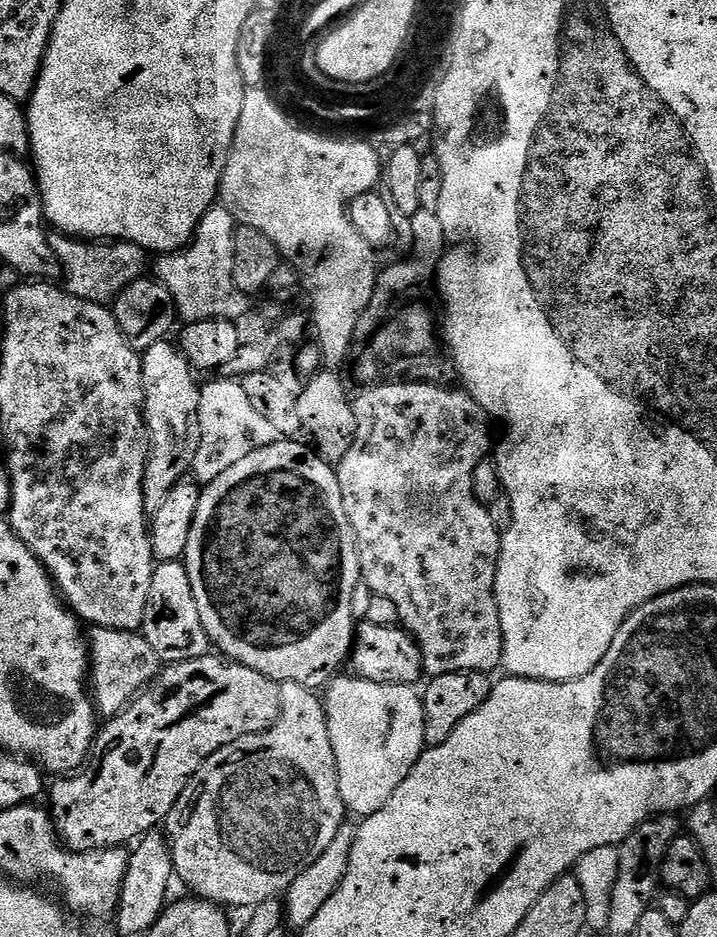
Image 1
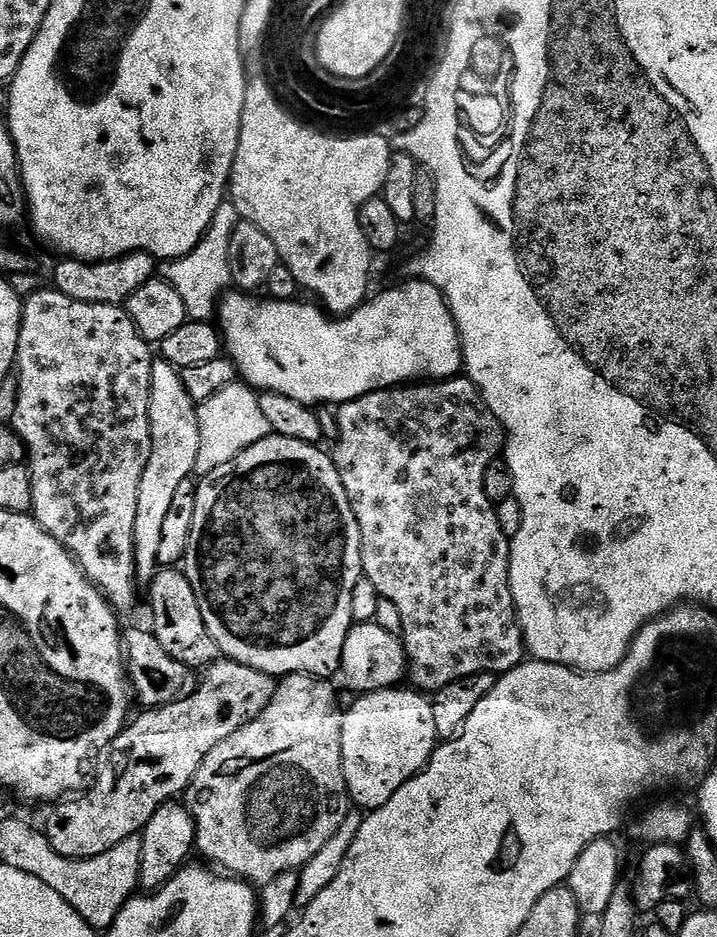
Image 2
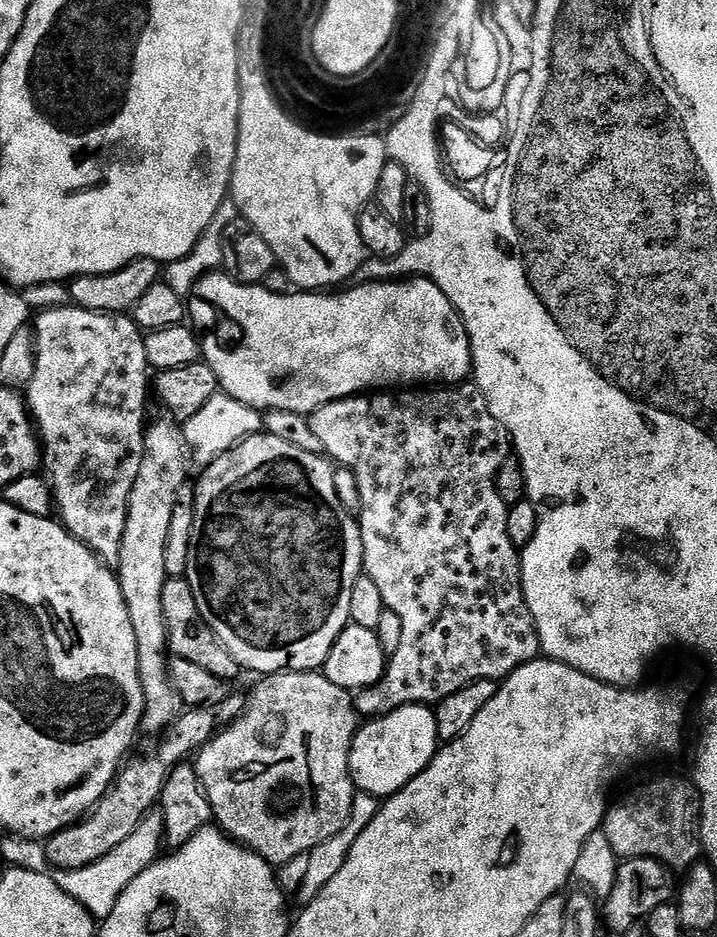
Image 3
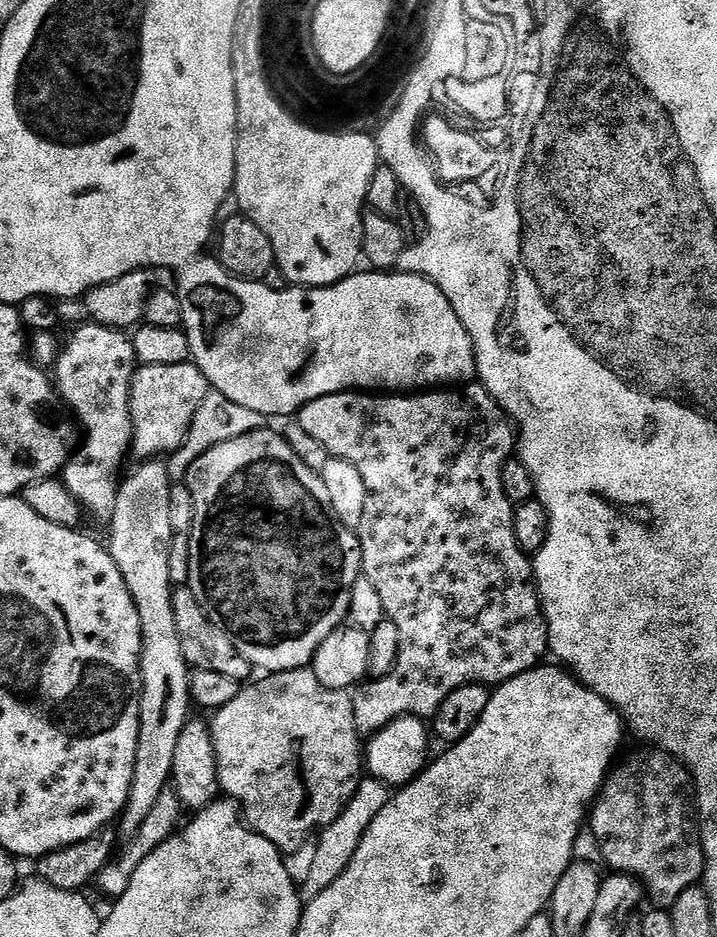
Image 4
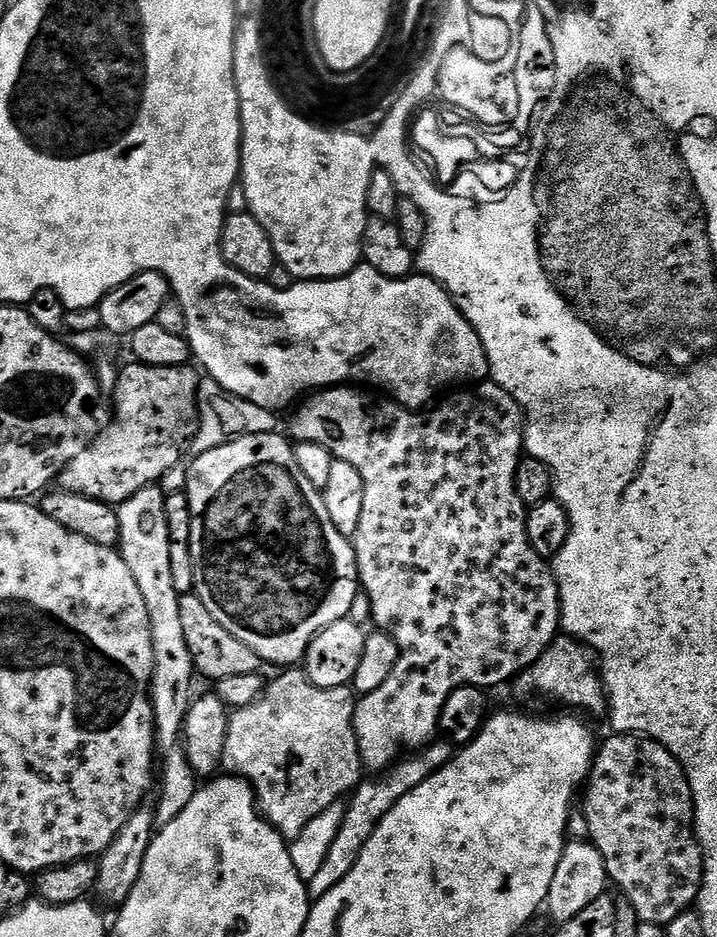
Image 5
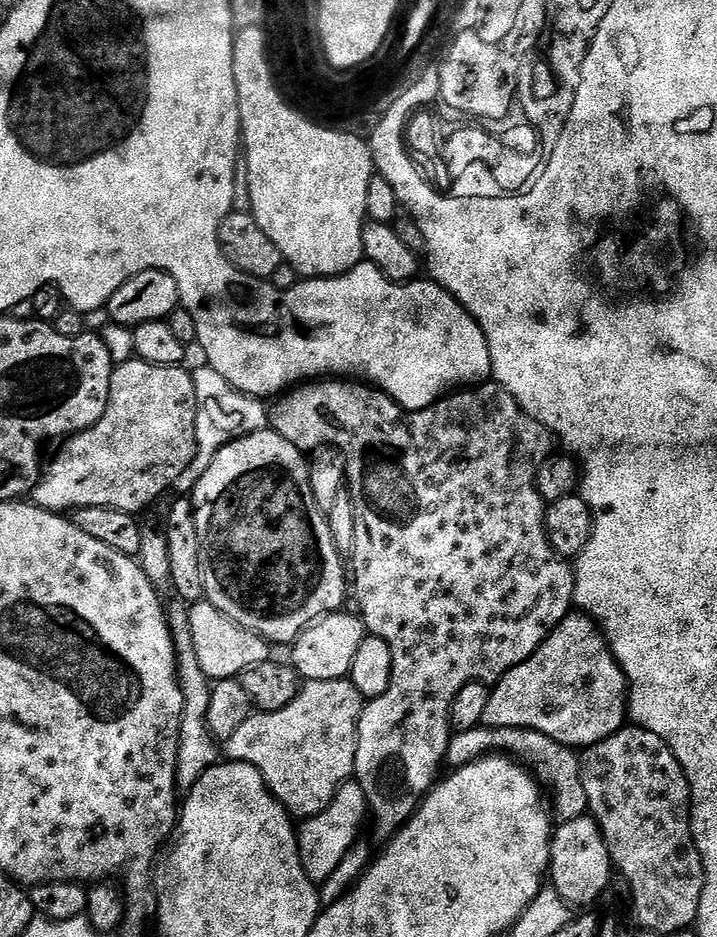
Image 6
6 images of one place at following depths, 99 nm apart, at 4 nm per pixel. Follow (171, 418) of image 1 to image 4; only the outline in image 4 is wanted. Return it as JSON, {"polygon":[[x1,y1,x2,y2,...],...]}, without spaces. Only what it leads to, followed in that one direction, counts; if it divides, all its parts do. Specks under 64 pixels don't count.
{"polygon":[[152,458,144,464,132,477,125,479,120,485,120,493,116,499,116,505,110,517,112,529,108,532,108,540,106,539,106,547,108,553,114,558,114,562,118,566,118,570,122,570,122,578,126,578,126,586,130,590,130,594,134,598,134,606,138,606,138,618,142,622,142,654,140,655,140,729,138,730,138,758,134,762,134,778,130,786,130,794,128,795,128,805,123,810,119,817,118,825,120,824,119,835,124,838,131,838,138,830,138,826,142,826,142,822,146,822,146,814,150,814,150,809,154,807,154,802,158,802,158,794,162,794,169,787,172,779,172,767,174,766,174,749,178,747,178,734,182,734,182,730,188,725,190,713,188,708,193,707,192,702,192,687,190,687,190,669,186,658,182,654,182,642,178,642,178,626,174,623,174,608,172,602,172,593,174,585,170,578,170,554,174,530,172,530,172,515,174,509,172,506,172,485,173,477,170,475,170,468,167,463,163,464,163,459]]}

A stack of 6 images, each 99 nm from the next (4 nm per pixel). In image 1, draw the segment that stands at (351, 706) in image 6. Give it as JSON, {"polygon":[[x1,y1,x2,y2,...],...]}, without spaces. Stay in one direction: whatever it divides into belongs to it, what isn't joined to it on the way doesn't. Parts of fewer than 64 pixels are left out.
{"polygon":[[284,682,280,684,280,716,277,720,271,724,265,732,251,732,249,736,243,736,238,738,234,742,230,742,230,746,222,746,222,750,218,750,213,756,208,756,202,762,202,766,196,773,192,776,192,781,189,782,185,788,182,790,182,794,178,798,178,802,174,802,174,806,170,810,166,821,166,835,168,838,168,845,172,847,172,866,175,872,175,875,178,877,179,883,180,880,188,888,193,888,195,895,197,897,210,900,215,904,221,906,227,906,229,909,232,908,245,908,245,910,251,910,257,908,262,902,267,900,275,900,277,898,283,897,288,891,288,888,291,886,295,879,298,878,300,872,308,867,309,864,315,862,316,859,323,857,325,853,332,848,332,843,334,838,338,834,338,830,346,822,346,809,344,803,342,802,342,794,338,790,338,770,336,769,336,759,334,758,334,746,330,746,330,738,328,737,328,719,324,713,324,702,323,699,313,689,303,685,303,684,293,684,291,682]]}

